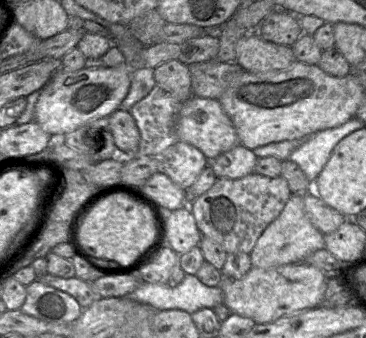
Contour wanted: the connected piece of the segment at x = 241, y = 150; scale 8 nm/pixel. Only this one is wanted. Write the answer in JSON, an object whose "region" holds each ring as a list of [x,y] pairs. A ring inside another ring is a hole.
{"region":[[[242,145],[208,160],[217,178],[240,179],[254,173],[258,157]]]}

